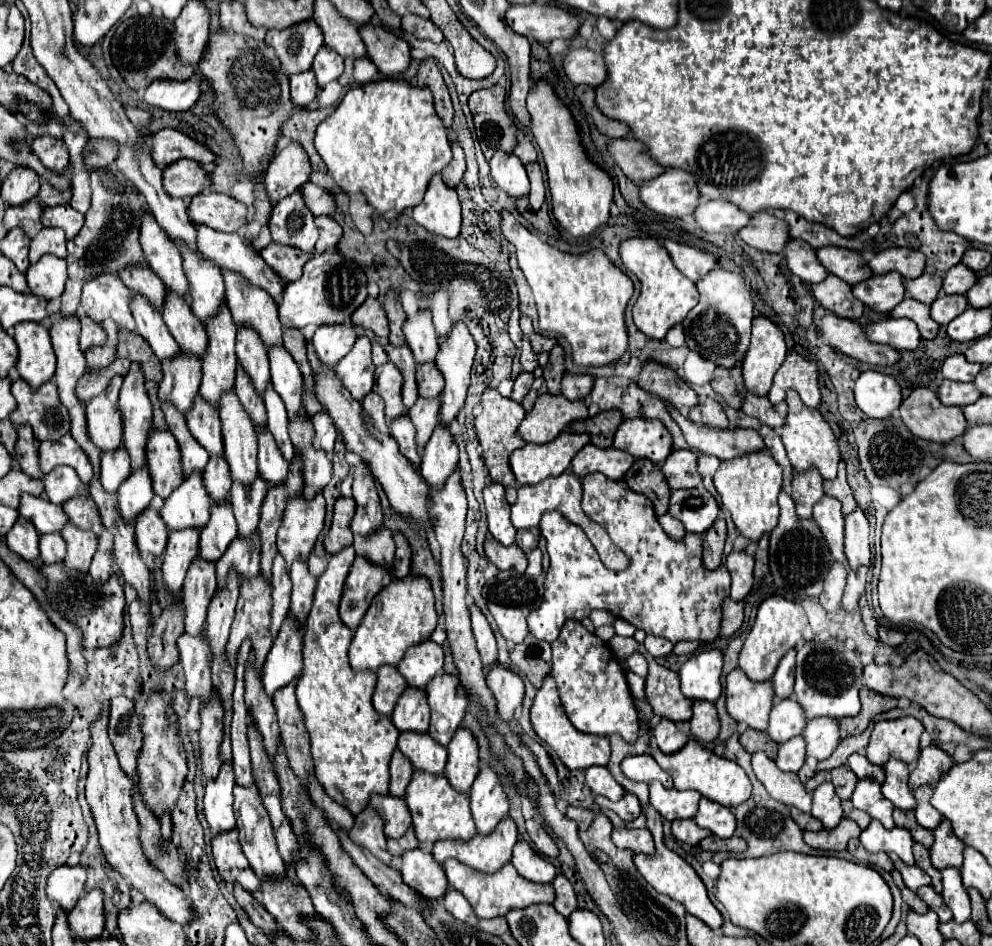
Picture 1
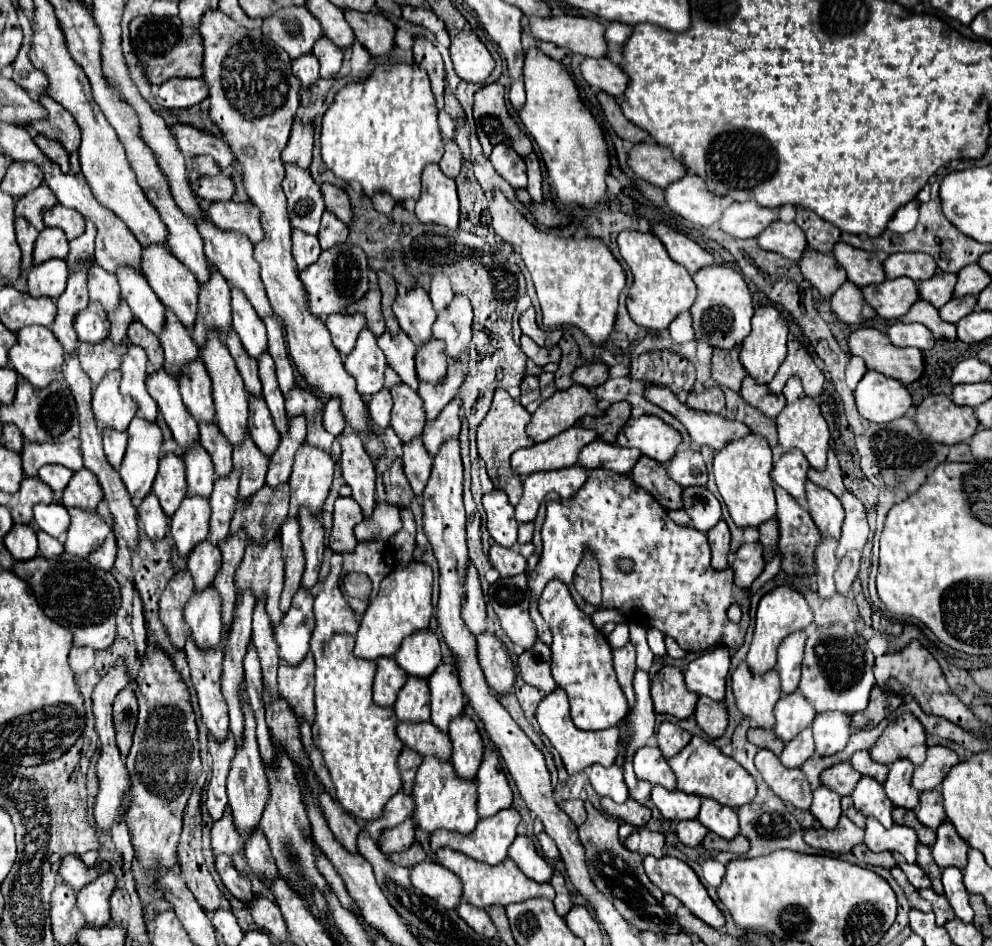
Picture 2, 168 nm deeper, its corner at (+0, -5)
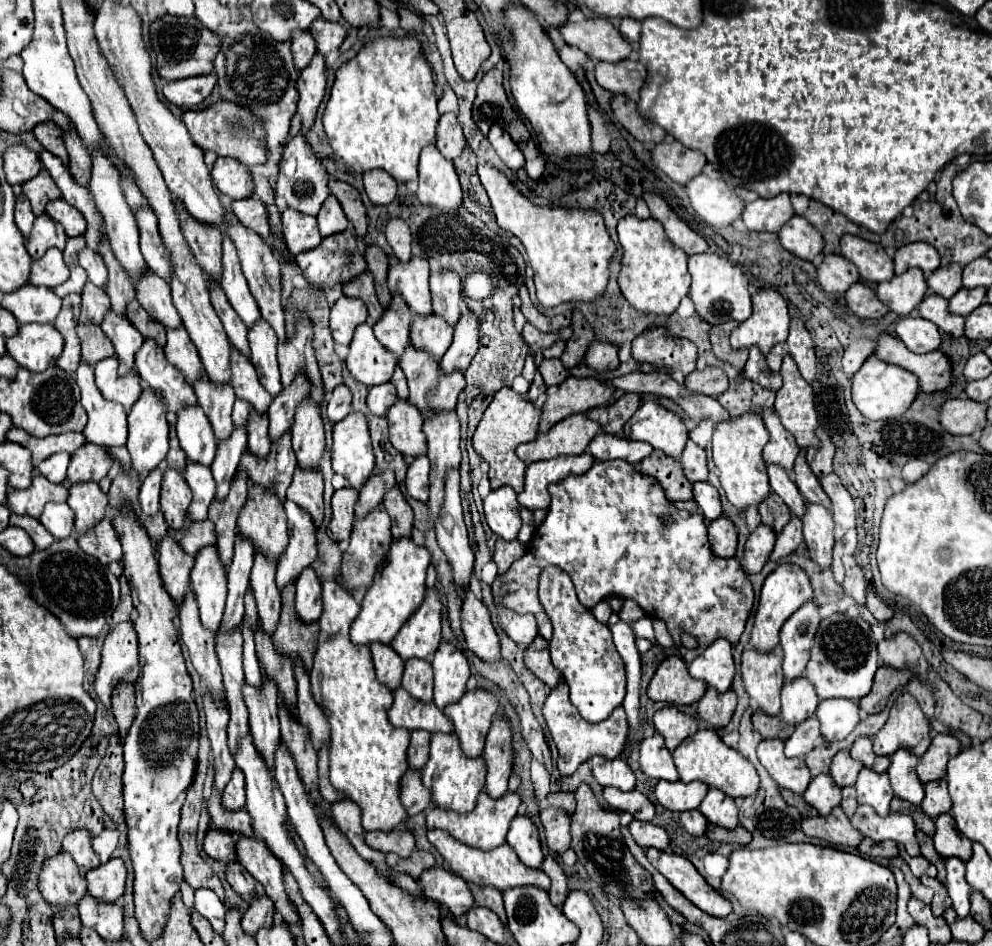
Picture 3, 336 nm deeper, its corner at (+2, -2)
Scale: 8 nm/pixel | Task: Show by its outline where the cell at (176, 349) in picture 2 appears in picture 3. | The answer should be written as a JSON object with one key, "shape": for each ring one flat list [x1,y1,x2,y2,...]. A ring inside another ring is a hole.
{"shape":[[146,269,146,277,138,281,136,287,136,299,138,303,162,325,166,327,180,327,180,315,176,307,172,305,172,295,170,295,170,285,162,281,162,277,154,277,150,269]]}

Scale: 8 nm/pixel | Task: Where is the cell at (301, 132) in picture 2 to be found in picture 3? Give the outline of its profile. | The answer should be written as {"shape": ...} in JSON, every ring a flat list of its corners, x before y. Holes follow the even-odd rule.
{"shape":[[316,53,314,61,310,61,310,65,306,65,306,69,302,69,298,77,298,93,300,93,298,115,302,117,302,133,306,133,314,123,314,115,324,97,324,91,326,91,326,65,322,53]]}

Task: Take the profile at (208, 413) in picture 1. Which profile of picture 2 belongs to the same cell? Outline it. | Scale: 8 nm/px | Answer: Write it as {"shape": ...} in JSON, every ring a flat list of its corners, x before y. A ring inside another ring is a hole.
{"shape":[[196,360,192,364,186,364,180,374,180,394,184,400,184,406,192,414,192,418,200,424,212,424,214,422,214,400,212,400,212,382,204,368,202,360]]}

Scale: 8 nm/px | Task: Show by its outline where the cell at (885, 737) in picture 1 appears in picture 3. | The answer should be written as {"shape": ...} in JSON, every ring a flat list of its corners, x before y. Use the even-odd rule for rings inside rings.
{"shape":[[902,693,894,701,886,725,872,739,876,755,908,749,918,757,926,753,930,741,930,721,926,721,918,701,910,693]]}

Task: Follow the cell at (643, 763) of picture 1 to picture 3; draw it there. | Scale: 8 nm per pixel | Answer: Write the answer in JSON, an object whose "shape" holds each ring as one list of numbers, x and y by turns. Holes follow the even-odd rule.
{"shape":[[654,733,652,737,646,737,640,743,640,765,648,777,666,781,680,779,676,765,672,761,672,753,666,749,664,737,660,733]]}

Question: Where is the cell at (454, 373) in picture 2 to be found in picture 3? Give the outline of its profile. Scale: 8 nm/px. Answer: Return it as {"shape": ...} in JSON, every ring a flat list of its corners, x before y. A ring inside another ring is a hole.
{"shape":[[466,309,462,313,462,317,458,319,458,325,454,327,454,339,450,349,446,351,446,355,440,361,440,369,450,373,450,371,466,371,472,357,476,355,478,347,480,347,480,321,474,313,470,313,470,309]]}

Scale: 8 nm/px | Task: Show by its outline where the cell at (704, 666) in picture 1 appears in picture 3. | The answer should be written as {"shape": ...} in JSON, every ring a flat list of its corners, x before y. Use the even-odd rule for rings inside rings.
{"shape":[[726,639,714,641,702,655,698,655,688,665,688,671,692,677,702,679,708,685,716,687,720,693,728,691,736,673,730,641]]}

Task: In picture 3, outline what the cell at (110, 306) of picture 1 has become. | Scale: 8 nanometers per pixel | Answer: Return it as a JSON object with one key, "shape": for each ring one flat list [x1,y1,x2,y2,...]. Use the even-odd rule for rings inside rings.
{"shape":[[84,247,78,253,78,263,84,267,84,271,88,273,88,279,94,285,98,285,98,287,106,285,108,271,106,271,106,265,104,265,104,261,102,261,102,257,98,253,94,253,90,247]]}

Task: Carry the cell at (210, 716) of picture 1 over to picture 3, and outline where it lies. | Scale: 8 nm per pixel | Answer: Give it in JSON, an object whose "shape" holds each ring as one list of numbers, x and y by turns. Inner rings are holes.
{"shape":[[192,591,186,593,182,607,178,609,178,617,180,617,180,637,182,637,184,645,188,647,194,669,204,679,210,695,214,695,216,699,224,697,220,663,218,663,218,657,214,651,214,631,208,631,202,625,200,617,198,617,198,605,194,601]]}

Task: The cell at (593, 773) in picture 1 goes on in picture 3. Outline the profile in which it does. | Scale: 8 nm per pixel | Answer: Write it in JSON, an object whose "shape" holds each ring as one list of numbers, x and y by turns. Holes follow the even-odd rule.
{"shape":[[592,757,592,773,602,787,618,787,622,791,632,791,636,787,636,777,624,759,602,759]]}

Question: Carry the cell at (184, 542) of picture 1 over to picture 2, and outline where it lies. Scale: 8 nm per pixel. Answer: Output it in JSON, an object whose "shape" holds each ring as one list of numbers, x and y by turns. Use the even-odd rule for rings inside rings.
{"shape":[[200,496,184,498,176,514,170,518,170,534,174,538,180,558,188,558,198,542,208,538,210,504]]}

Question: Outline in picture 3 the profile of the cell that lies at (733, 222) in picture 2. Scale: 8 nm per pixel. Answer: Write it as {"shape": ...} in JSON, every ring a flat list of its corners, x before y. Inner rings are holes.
{"shape":[[780,193,772,199,756,199,746,205,742,221,750,231,772,231,778,233,786,221,796,215,788,193]]}

